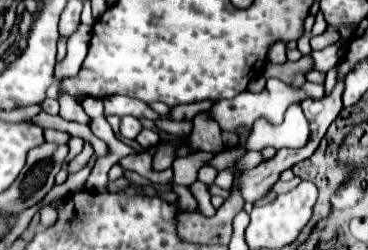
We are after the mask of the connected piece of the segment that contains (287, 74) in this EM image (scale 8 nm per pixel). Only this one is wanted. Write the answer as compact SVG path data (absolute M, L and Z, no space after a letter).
M303 56L301 60L297 62L285 62L281 66L275 66L275 64L267 64L265 66L265 72L263 76L265 78L277 78L289 86L295 86L295 88L301 88L305 84L305 74L313 70L313 58L311 56Z

